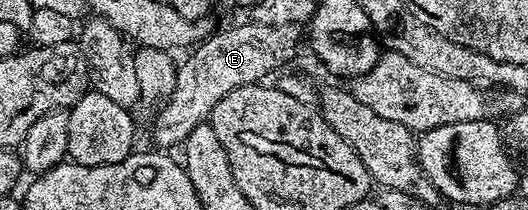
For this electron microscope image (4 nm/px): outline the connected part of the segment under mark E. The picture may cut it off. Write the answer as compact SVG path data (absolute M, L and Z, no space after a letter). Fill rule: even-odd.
M245 22L245 24L236 24L233 28L224 28L221 32L216 32L209 40L207 38L201 39L187 53L189 56L184 61L179 61L172 95L167 97L166 103L163 105L165 108L157 114L156 125L152 128L152 136L156 139L155 147L160 150L172 150L175 144L176 147L183 145L190 130L205 123L211 117L214 106L218 106L218 102L222 102L222 98L226 98L226 94L230 94L230 90L238 90L238 86L261 83L265 78L268 78L264 76L270 75L275 68L290 63L300 48L300 32L302 32L302 28L298 24L262 26Z

